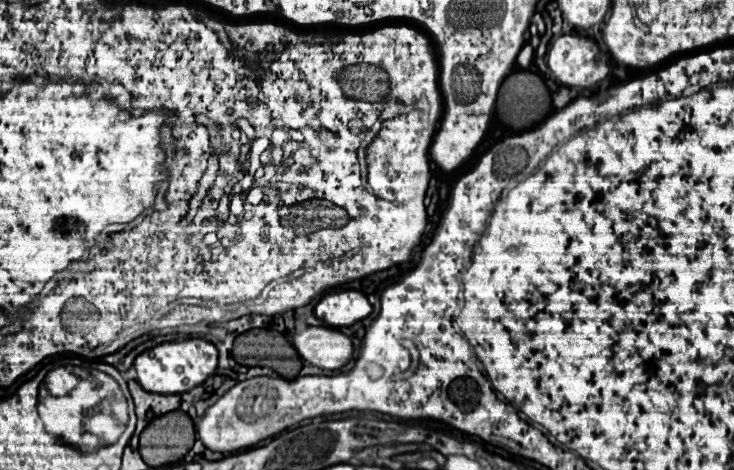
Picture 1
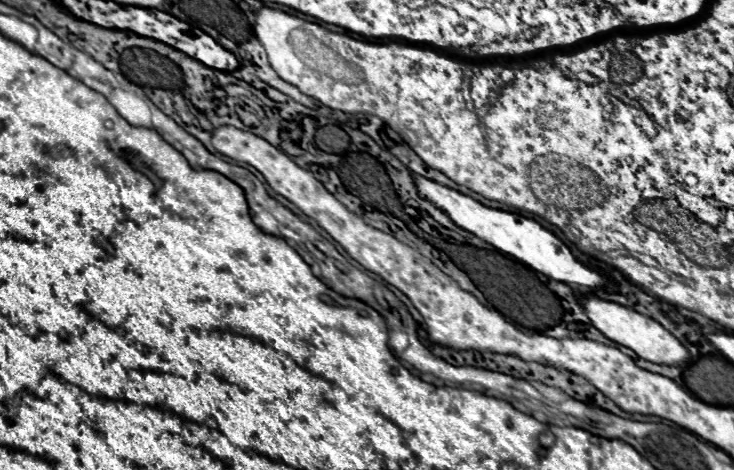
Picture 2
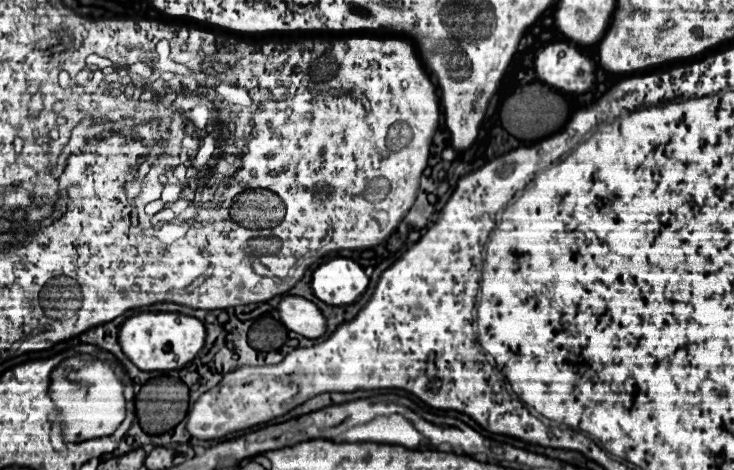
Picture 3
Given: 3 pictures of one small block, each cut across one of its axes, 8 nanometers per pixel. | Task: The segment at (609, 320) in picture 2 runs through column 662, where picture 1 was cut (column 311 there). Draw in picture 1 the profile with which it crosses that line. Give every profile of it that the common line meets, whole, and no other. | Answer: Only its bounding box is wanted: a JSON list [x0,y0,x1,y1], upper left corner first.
[294,326,352,370]

